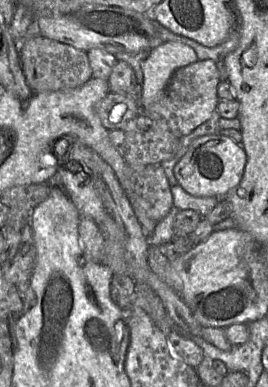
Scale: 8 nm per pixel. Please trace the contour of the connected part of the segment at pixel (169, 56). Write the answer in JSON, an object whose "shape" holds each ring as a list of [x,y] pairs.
{"shape":[[[164,42],[154,48],[143,63],[141,110],[159,99],[177,69],[197,61],[195,51],[179,42]]]}

